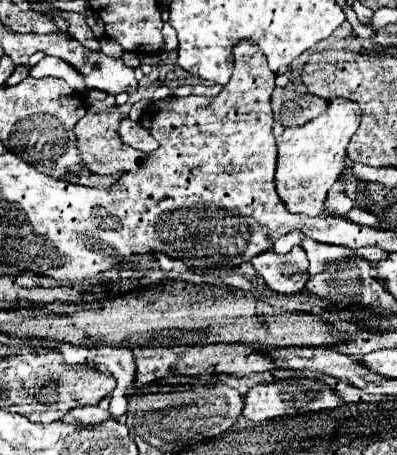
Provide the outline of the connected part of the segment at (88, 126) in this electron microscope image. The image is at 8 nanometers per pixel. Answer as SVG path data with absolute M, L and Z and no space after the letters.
M117 107L107 109L107 111L87 111L87 115L75 125L75 137L77 137L77 147L81 153L81 163L85 169L97 175L123 175L129 171L135 171L135 163L143 165L147 159L145 153L139 153L119 141L119 121L121 113Z

